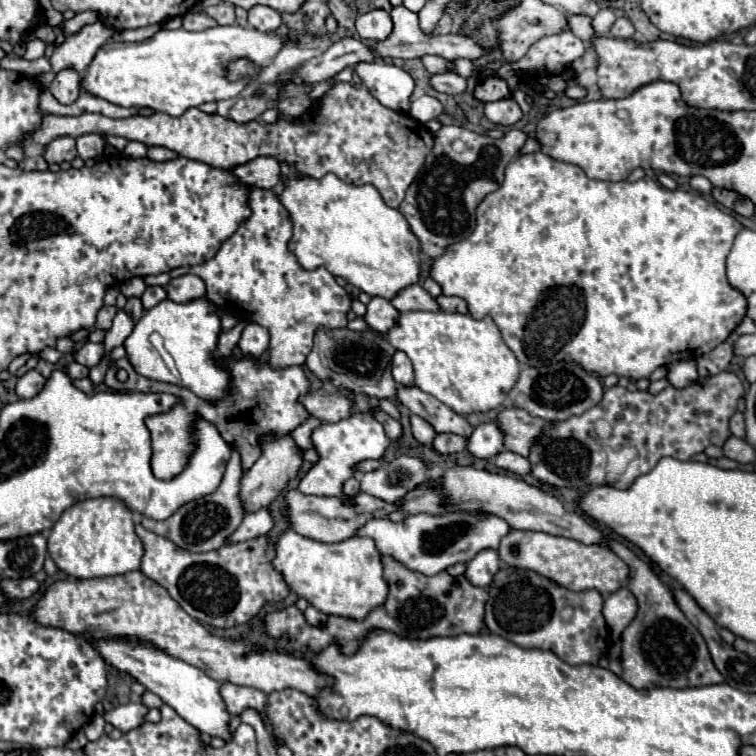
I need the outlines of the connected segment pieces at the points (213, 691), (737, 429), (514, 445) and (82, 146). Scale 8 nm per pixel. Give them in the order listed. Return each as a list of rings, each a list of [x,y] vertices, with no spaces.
[[[95,640],[95,646],[99,654],[105,658],[107,664],[115,666],[117,670],[129,672],[133,678],[137,678],[149,692],[157,694],[167,706],[171,706],[185,722],[195,726],[199,732],[209,734],[213,738],[221,738],[229,742],[233,734],[229,732],[231,714],[225,708],[225,702],[221,698],[221,684],[213,678],[209,678],[203,670],[167,656],[165,652],[143,644],[143,642],[129,642],[129,640]]]
[[[741,412],[733,414],[733,418],[731,418],[731,432],[737,438],[745,438],[745,420],[743,420]]]
[[[505,408],[499,414],[497,424],[505,434],[505,448],[521,456],[529,456],[529,448],[533,446],[533,440],[537,440],[537,436],[545,432],[547,422],[529,416],[529,412],[521,408]]]
[[[85,134],[77,138],[77,152],[83,160],[99,158],[105,152],[105,138],[101,134]]]

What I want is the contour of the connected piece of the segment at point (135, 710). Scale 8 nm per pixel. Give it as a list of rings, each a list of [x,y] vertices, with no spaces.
[[[133,700],[129,704],[123,704],[123,706],[117,706],[109,712],[105,712],[105,720],[125,734],[133,728],[139,728],[145,722],[147,712],[149,712],[149,708],[145,704]]]

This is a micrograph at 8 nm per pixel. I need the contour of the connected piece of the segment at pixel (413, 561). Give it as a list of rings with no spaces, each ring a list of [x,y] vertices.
[[[449,512],[439,516],[409,514],[401,522],[391,522],[387,518],[371,518],[357,530],[357,536],[373,538],[381,554],[393,556],[405,568],[421,572],[425,576],[433,576],[453,564],[459,562],[467,564],[481,550],[487,548],[497,550],[499,540],[509,530],[511,530],[509,524],[499,516],[483,516],[473,512]]]

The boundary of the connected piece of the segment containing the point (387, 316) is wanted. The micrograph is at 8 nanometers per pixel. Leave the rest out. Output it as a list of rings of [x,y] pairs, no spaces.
[[[371,298],[371,302],[367,304],[367,314],[365,314],[365,320],[367,324],[379,332],[379,334],[387,334],[389,328],[393,326],[393,322],[397,320],[399,312],[393,308],[393,304],[385,298]]]

